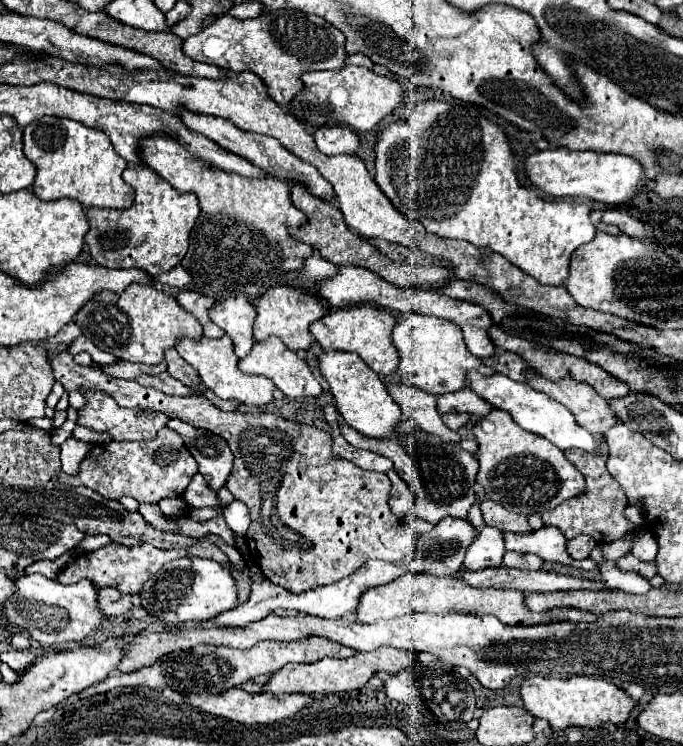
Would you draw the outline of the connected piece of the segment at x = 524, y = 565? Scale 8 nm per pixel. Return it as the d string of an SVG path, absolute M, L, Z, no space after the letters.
M505 552L503 566L509 568L521 568L521 570L541 570L543 560L535 554L523 554L523 552Z

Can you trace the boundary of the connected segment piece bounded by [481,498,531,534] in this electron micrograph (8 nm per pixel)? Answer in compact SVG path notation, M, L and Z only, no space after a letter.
M483 498L481 512L483 512L483 520L485 520L487 526L495 526L499 530L509 530L509 532L517 532L517 534L531 532L529 524L527 524L527 518L523 514L509 512L489 498Z

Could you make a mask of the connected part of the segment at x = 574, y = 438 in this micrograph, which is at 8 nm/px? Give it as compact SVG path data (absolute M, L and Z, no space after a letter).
M473 372L473 374L469 374L469 388L475 390L481 398L485 398L495 408L509 412L521 428L547 438L549 442L553 442L563 452L575 450L575 448L583 450L583 452L589 452L589 454L603 452L605 442L597 440L597 436L591 434L587 428L581 428L575 422L575 416L571 414L571 410L567 410L563 404L559 404L551 396L529 388L525 382L513 382L509 376L499 374L499 372L493 374L493 376L481 376L479 372Z

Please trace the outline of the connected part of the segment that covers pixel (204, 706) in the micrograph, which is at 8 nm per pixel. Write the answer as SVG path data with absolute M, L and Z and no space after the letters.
M229 688L227 692L223 694L187 694L187 702L195 708L201 708L203 712L209 712L209 714L215 714L215 716L223 716L223 718L229 718L229 720L235 720L235 722L241 722L245 726L249 724L257 724L257 722L281 722L285 718L291 718L295 716L301 708L309 706L315 698L311 694L281 694L281 696L275 696L275 694L247 694L245 690L241 688Z

